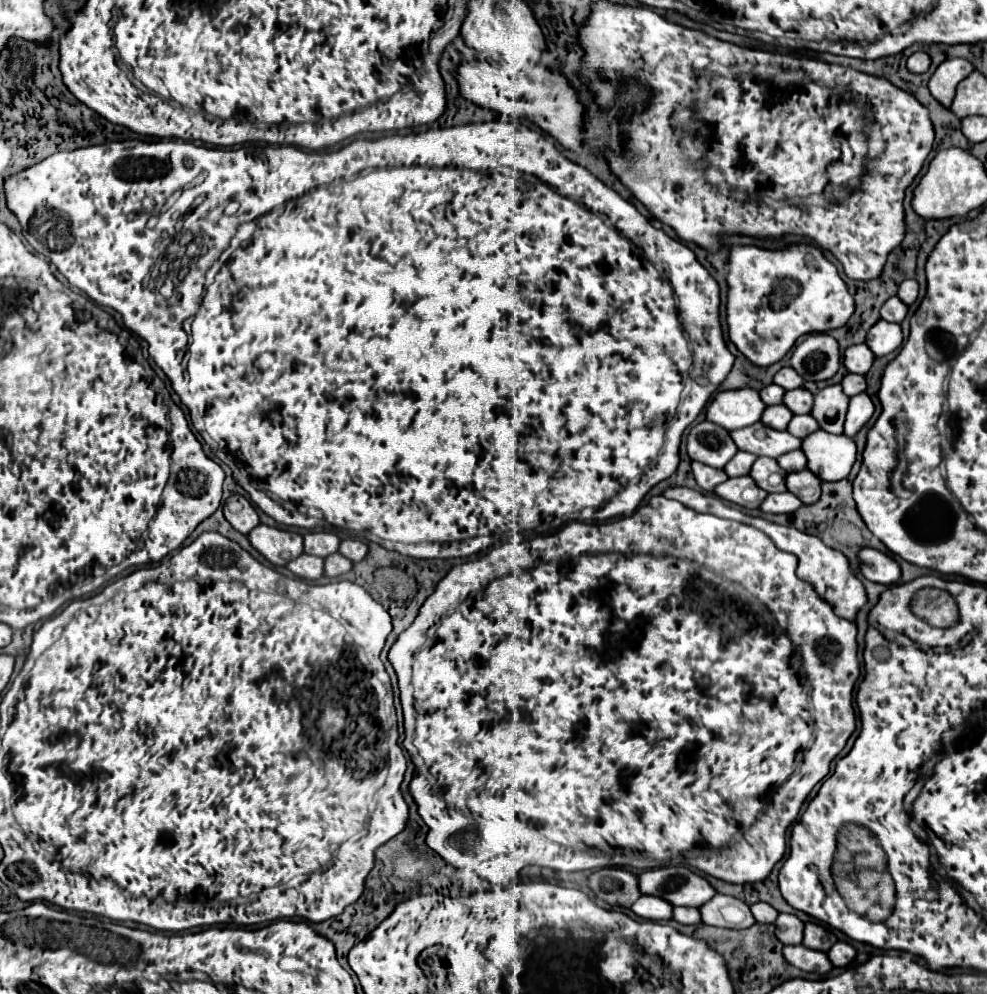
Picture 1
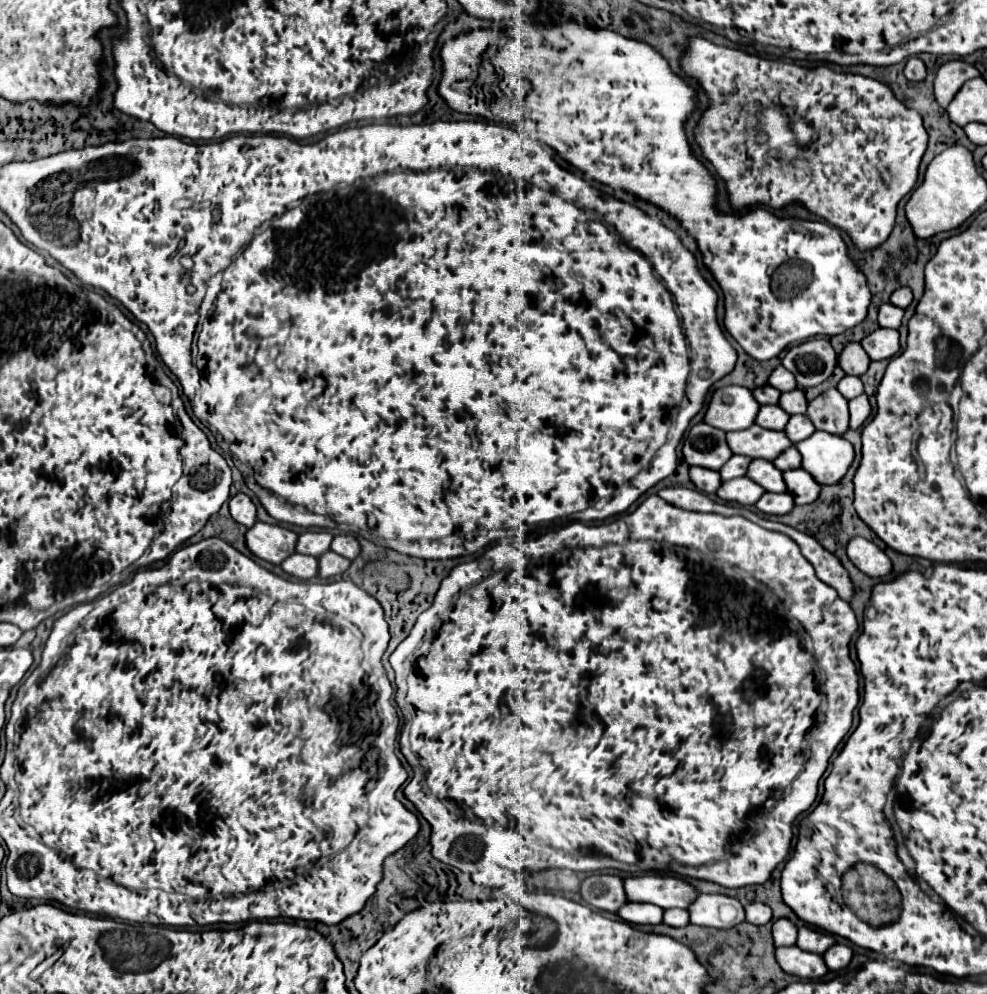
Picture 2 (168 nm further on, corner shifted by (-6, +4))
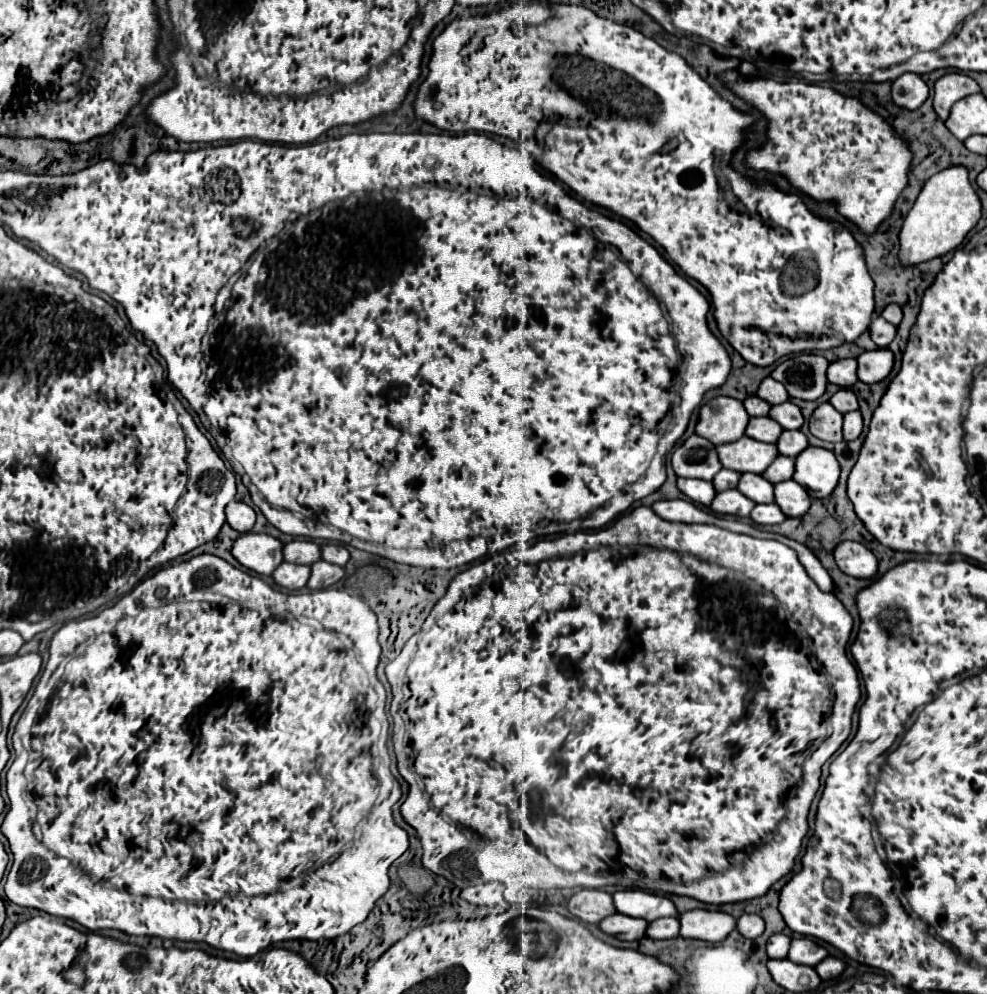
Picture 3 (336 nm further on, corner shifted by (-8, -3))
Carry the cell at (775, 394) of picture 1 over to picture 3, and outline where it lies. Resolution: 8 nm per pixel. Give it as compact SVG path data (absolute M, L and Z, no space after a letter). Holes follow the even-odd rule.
M757 396L747 398L743 404L745 404L745 410L747 410L751 416L767 416L769 410L771 410L771 404L765 402L765 400L761 400L761 398L757 398Z

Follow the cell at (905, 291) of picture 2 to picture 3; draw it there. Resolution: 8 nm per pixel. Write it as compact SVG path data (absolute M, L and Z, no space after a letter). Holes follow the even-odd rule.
M889 304L885 310L883 310L883 314L881 314L887 322L891 322L891 324L899 324L901 322L901 318L903 318L903 310L901 310L901 306L899 304Z

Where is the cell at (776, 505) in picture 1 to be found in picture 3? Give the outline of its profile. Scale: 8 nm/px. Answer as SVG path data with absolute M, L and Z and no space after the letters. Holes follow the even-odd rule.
M757 504L751 512L751 518L753 522L767 526L767 524L781 524L787 516L781 512L777 504Z

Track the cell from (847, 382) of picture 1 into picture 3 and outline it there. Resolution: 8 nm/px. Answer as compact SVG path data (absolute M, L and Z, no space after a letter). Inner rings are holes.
M841 388L839 392L835 392L833 396L831 396L831 400L829 400L839 412L843 412L843 414L847 414L847 412L851 412L851 410L855 410L855 408L859 408L859 404L857 404L857 396L855 396L855 392L853 390L845 390L845 388Z

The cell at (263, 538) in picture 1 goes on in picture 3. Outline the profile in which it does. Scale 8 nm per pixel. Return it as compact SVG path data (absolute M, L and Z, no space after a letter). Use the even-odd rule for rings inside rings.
M241 534L233 544L233 556L247 568L263 576L271 576L283 562L283 542L269 534Z

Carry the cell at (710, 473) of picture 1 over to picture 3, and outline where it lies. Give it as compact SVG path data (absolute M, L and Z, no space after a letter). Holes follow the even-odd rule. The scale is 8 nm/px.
M679 478L677 480L677 486L679 490L693 502L699 502L699 504L705 504L709 506L715 498L715 488L713 488L713 482L707 482L707 480L695 480L695 478Z

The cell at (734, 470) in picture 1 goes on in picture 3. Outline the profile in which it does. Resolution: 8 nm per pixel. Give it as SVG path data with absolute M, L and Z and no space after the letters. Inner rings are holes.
M723 468L723 470L713 478L713 486L715 486L717 492L723 492L723 490L729 490L729 488L735 488L735 486L739 484L739 478L741 478L741 472Z

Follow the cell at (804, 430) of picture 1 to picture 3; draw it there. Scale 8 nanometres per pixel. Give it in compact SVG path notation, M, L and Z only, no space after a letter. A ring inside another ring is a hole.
M785 430L785 432L781 434L781 438L777 440L779 454L791 456L791 458L795 458L797 454L801 454L807 446L809 446L807 436L805 436L801 430Z

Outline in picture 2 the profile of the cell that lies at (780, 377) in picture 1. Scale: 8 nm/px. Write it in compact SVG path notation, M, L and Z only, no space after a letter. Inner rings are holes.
M779 365L779 367L769 375L767 383L769 383L771 387L779 389L781 393L783 393L783 391L793 391L793 389L797 389L797 381L795 381L795 377L793 377L783 365Z

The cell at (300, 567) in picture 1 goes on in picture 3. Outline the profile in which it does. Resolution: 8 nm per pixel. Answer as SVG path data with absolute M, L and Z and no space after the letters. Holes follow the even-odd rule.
M283 562L275 572L273 572L273 580L287 588L287 590L301 590L307 586L307 580L311 576L311 568L309 566L301 566L301 564L289 564Z

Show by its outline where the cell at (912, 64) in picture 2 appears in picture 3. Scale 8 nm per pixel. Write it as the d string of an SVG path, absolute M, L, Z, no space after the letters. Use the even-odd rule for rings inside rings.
M907 72L907 74L899 76L899 78L893 82L891 94L893 94L895 104L899 104L899 106L903 106L903 108L909 108L909 110L915 110L915 108L919 108L919 106L927 100L929 88L927 88L927 84L921 80L919 74Z

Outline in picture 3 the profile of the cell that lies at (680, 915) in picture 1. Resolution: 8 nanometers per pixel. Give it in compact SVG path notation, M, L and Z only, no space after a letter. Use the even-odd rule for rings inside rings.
M659 918L659 920L653 920L647 928L647 936L649 938L657 938L657 940L663 940L663 938L675 938L679 936L679 920L677 918Z

